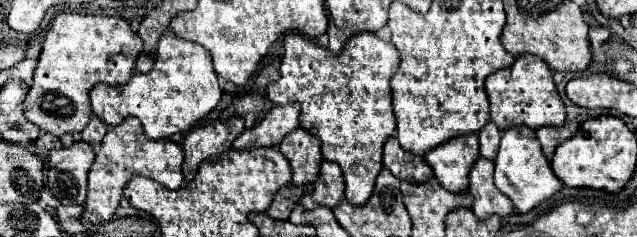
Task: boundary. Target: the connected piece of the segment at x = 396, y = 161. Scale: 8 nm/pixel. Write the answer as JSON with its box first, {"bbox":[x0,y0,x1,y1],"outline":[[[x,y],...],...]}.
{"bbox":[383,138,433,184],"outline":[[[389,138],[385,142],[383,164],[385,164],[385,168],[389,168],[393,172],[393,176],[397,176],[399,180],[411,182],[411,184],[427,182],[433,176],[429,164],[423,158],[417,158],[413,154],[407,154],[405,150],[401,150],[397,138]]]}

